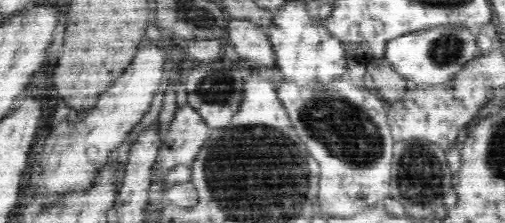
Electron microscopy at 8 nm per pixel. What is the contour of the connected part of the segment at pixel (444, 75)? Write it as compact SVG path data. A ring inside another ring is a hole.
M451 24L438 25L422 31L414 31L410 35L392 39L388 43L388 55L384 59L392 65L394 71L418 86L444 83L452 79L472 59L480 55L476 30L470 27Z

